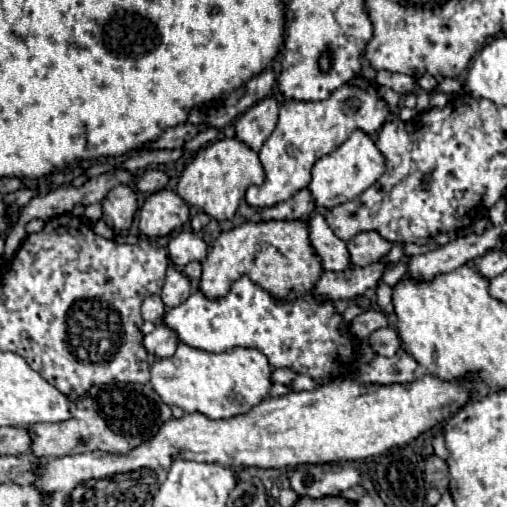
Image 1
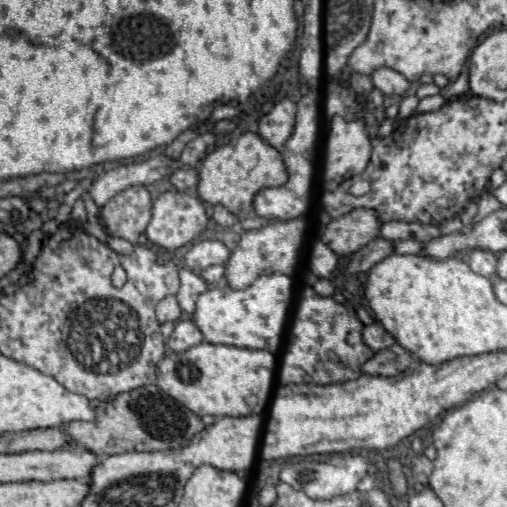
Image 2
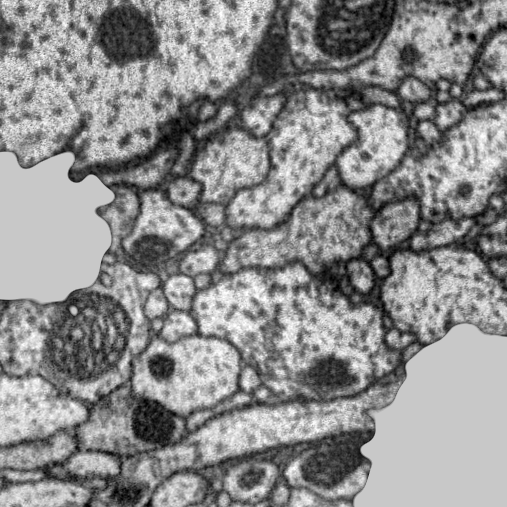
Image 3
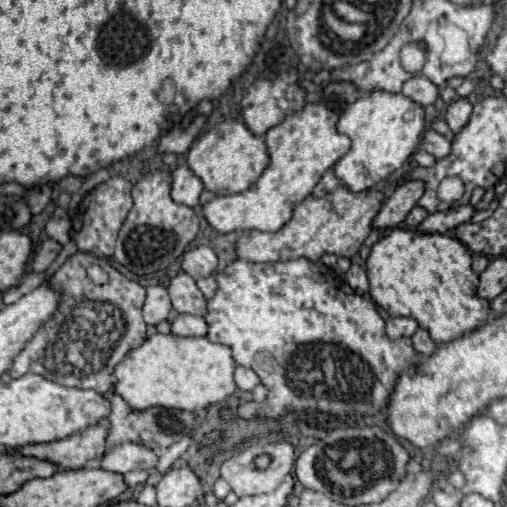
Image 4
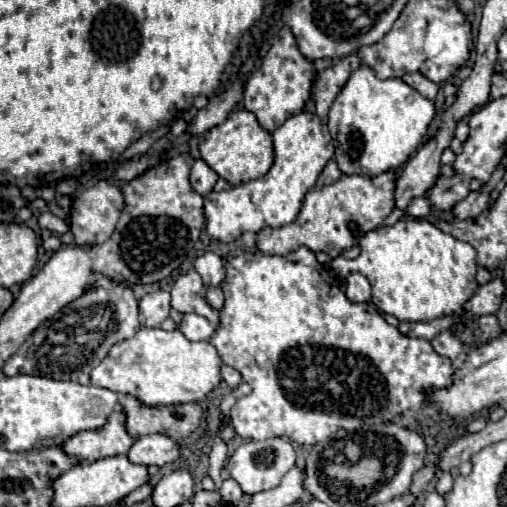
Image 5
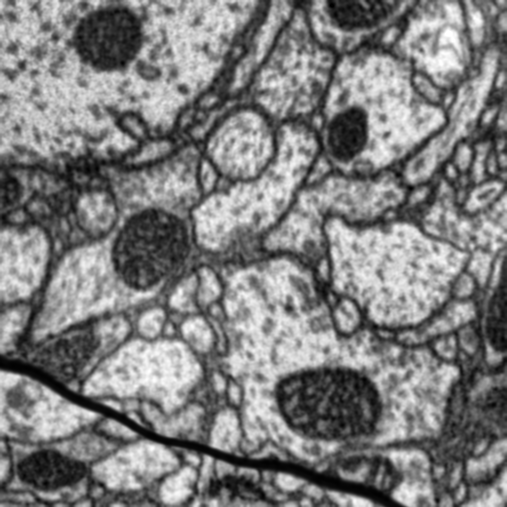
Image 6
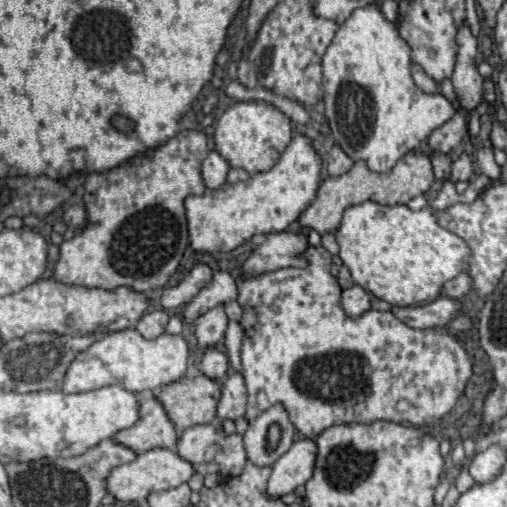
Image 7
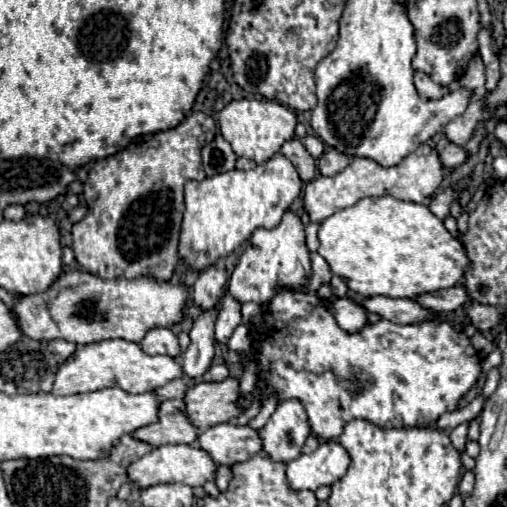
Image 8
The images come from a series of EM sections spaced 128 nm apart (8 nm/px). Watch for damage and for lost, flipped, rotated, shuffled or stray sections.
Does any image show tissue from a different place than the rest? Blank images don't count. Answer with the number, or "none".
none

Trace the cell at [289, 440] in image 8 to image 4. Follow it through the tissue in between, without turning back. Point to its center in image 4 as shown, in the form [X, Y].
[240, 470]

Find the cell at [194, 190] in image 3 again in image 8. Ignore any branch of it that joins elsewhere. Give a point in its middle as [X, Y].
[218, 156]

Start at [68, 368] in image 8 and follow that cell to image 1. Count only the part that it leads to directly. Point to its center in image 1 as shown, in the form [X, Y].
[221, 385]

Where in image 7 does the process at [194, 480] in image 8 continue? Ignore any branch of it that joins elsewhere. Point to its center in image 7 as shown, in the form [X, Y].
[156, 470]

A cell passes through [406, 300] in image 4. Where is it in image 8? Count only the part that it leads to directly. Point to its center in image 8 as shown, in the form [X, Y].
[390, 248]

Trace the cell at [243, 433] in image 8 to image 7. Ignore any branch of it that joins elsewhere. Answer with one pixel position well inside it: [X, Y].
[200, 445]

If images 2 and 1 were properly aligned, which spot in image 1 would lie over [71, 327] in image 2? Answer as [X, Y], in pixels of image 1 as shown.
[59, 325]

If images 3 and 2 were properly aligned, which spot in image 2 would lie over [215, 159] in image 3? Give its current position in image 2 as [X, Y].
[231, 153]

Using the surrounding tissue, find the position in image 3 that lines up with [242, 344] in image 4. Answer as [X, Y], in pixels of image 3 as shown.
[236, 345]

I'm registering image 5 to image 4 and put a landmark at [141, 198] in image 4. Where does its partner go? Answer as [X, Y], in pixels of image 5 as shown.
[146, 194]

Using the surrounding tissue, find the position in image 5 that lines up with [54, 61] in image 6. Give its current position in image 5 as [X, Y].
[60, 57]

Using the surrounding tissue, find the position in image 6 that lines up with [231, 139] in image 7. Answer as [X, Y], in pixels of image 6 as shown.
[227, 140]

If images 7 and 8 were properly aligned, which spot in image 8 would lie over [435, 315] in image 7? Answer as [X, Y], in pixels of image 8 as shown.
[446, 320]

